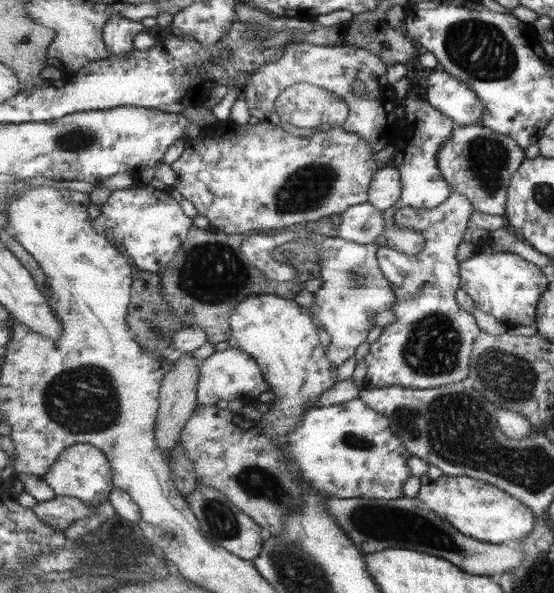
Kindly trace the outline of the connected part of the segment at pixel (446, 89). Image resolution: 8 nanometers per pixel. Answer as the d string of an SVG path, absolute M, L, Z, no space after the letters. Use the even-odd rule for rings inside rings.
M435 70L428 76L427 99L458 125L482 124L484 102L466 82L450 72Z

